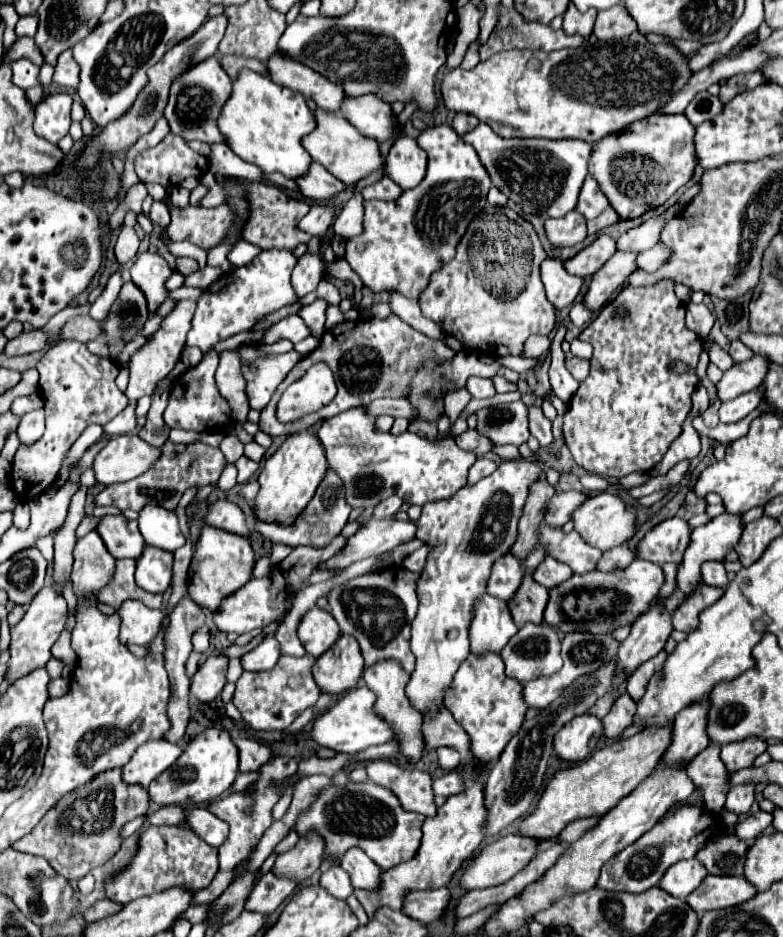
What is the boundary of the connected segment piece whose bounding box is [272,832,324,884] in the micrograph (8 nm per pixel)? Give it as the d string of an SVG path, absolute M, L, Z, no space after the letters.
M314 832L306 834L298 840L296 848L292 848L290 852L276 858L272 872L276 876L284 876L284 878L290 878L300 884L320 868L322 852L324 852L322 838Z

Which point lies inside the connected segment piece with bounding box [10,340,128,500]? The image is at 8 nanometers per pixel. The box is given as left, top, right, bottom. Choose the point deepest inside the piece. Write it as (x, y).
(78, 387)

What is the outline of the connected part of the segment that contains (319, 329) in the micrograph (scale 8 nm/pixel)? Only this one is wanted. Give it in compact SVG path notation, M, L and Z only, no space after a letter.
M316 300L316 302L300 308L300 312L298 312L302 316L302 320L306 322L306 326L310 326L310 330L312 330L312 334L316 338L320 338L322 332L324 332L326 308L328 308L328 302L326 300Z

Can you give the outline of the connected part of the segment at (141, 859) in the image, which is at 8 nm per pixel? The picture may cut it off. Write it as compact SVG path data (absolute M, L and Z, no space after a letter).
M150 826L138 838L138 852L132 862L104 882L106 898L128 904L136 898L170 888L188 888L190 894L206 888L218 872L218 850L200 840L186 826Z

